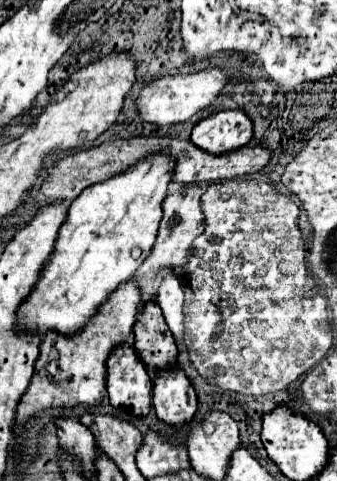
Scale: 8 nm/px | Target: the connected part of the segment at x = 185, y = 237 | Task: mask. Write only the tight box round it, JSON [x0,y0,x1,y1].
[131,185,205,305]

